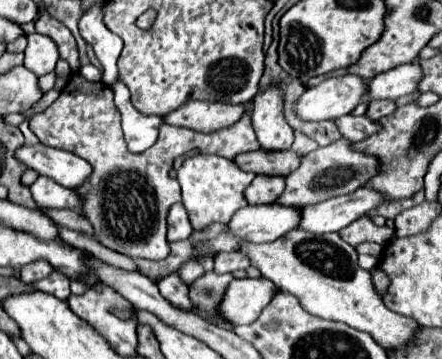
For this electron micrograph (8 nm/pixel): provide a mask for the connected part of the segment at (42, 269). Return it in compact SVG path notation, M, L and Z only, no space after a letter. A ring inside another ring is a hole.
M37 261L37 263L25 265L23 271L21 271L21 275L19 275L19 279L21 279L23 283L35 283L35 281L47 277L51 271L53 271L53 269L51 269L51 265L47 265L47 261Z

